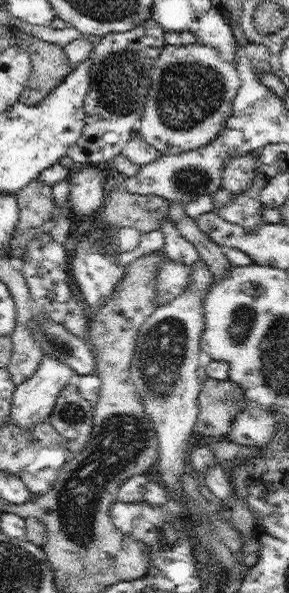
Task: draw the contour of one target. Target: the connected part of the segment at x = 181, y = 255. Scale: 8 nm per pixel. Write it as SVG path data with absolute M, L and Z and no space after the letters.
M166 217L162 221L160 230L164 232L164 246L160 251L171 261L188 266L192 266L199 261L199 252L196 247L180 233L178 225L174 225L174 221L170 217Z

